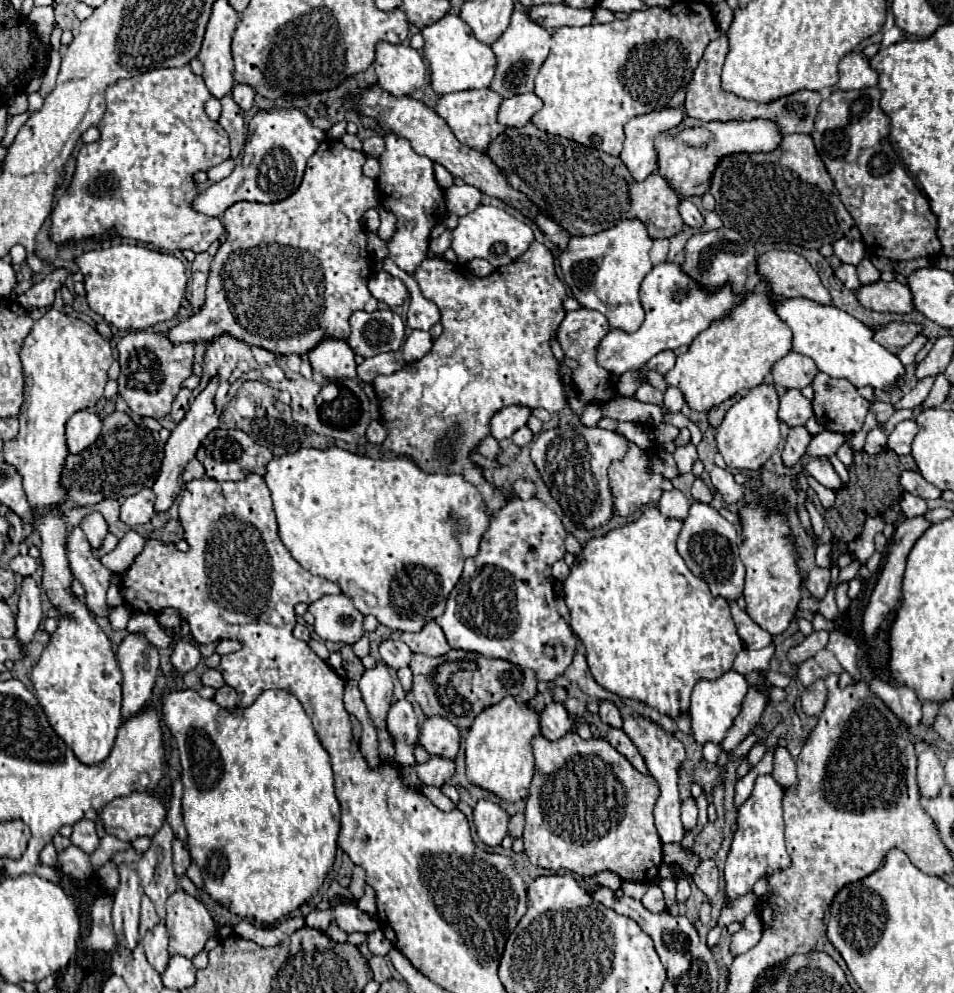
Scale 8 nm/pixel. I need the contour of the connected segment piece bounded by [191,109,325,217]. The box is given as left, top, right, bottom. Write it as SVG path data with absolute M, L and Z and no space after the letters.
M299 109L283 111L259 111L249 123L249 135L243 149L243 157L235 165L229 177L219 183L209 185L201 191L191 207L199 213L221 217L227 207L235 201L257 201L257 203L277 203L293 195L303 179L305 163L315 153L325 133L311 125L307 115Z

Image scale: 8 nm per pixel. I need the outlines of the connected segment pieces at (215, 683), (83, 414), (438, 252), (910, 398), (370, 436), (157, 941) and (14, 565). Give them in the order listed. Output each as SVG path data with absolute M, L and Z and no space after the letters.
M207 669L201 679L203 679L203 685L215 687L215 689L219 689L219 687L225 685L225 681L223 681L223 677L221 677L221 673L217 669Z
M77 411L65 425L69 453L81 453L101 433L101 419L93 411Z
M447 229L445 233L441 233L439 237L435 237L435 239L429 243L427 257L443 257L443 253L449 249L449 245L451 245L451 231Z
M929 375L929 377L919 379L919 383L909 393L905 393L903 399L893 405L893 409L899 411L899 409L915 409L915 407L919 407L927 399L933 383L935 383L935 375Z
M371 421L371 425L367 427L367 441L379 443L379 445L385 441L385 429L381 427L379 421Z
M163 923L155 925L153 929L147 931L147 935L143 937L143 947L145 947L145 955L147 961L159 971L163 973L163 969L167 967L169 961L169 953L167 953L167 929Z
M17 555L9 561L9 567L19 575L33 575L37 571L39 563L37 563L37 559L33 559L29 555Z

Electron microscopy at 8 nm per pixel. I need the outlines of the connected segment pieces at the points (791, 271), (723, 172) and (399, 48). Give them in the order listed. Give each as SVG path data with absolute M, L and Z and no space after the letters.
M769 251L761 255L757 273L771 283L777 297L805 297L821 305L831 305L831 295L817 271L805 257L793 251Z
M785 135L779 149L771 153L737 153L725 157L713 173L709 193L717 201L715 213L721 217L723 225L737 231L751 243L791 243L805 249L821 249L821 245L835 243L845 237L855 225L839 199L833 179L827 173L811 135Z
M377 45L375 73L379 79L379 87L393 97L411 95L425 85L425 63L419 51L407 45Z

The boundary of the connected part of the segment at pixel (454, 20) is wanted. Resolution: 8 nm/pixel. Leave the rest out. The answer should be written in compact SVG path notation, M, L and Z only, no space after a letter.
M449 13L437 23L421 29L421 35L425 39L423 57L427 59L429 69L431 69L431 89L437 95L489 87L495 75L495 55L491 53L489 45L479 43L473 37L469 25L461 17Z

